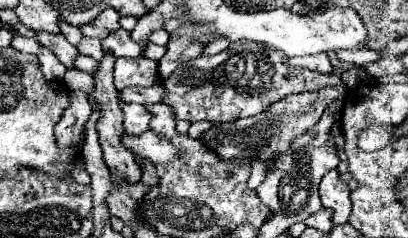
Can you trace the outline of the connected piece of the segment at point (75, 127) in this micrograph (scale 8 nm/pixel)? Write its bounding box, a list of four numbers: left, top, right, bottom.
[56,91,92,145]

